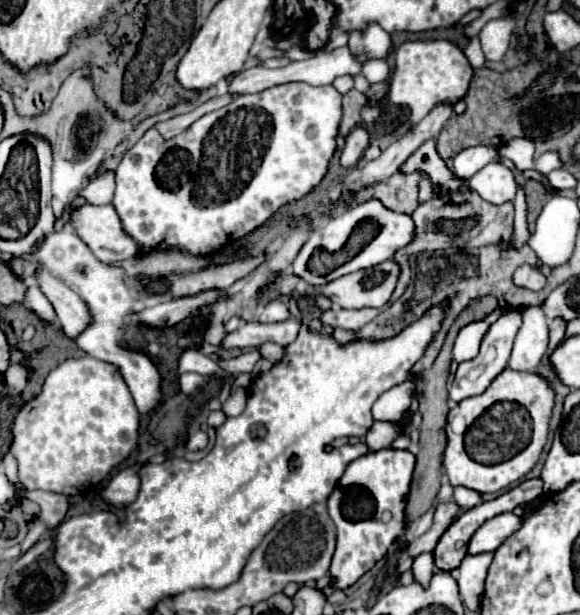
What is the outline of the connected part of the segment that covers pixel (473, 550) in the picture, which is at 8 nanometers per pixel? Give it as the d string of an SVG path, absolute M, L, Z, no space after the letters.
M501 513L499 517L485 521L469 541L469 553L477 555L485 551L495 551L507 537L511 537L511 533L515 533L515 529L519 529L521 523L523 519L515 513Z

